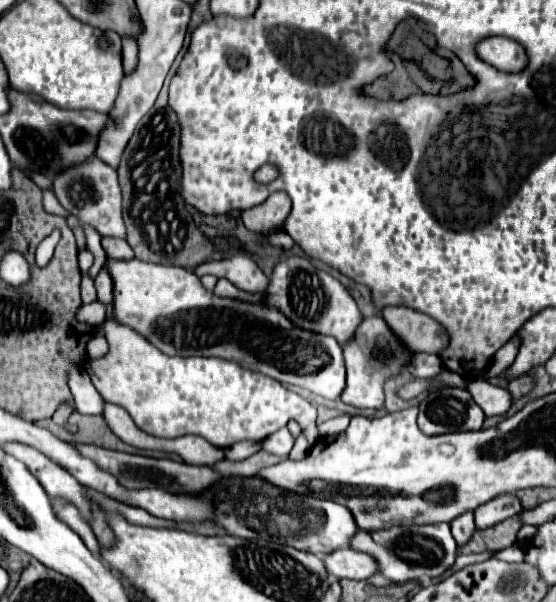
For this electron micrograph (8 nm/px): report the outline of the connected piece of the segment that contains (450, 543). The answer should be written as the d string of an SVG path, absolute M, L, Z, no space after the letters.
M429 524L419 528L389 528L383 532L363 532L355 534L351 542L353 550L367 552L375 556L381 566L381 574L393 582L409 582L421 578L437 578L455 564L457 544L451 536L449 524Z

